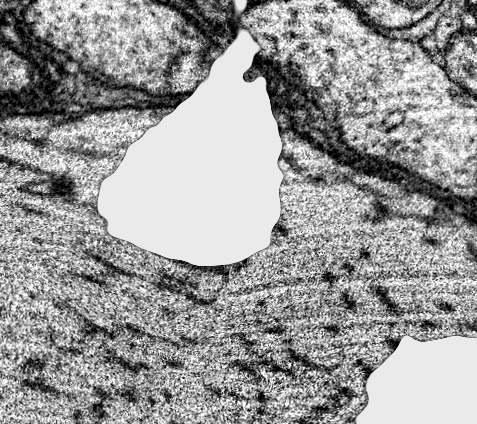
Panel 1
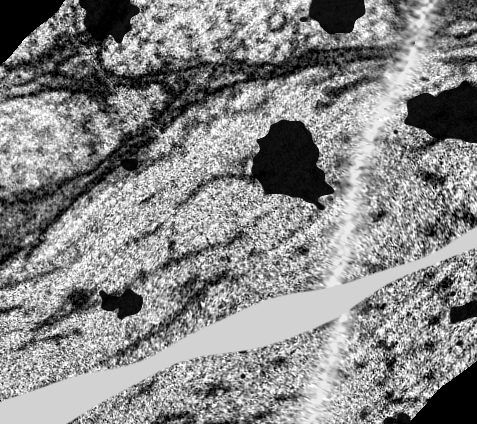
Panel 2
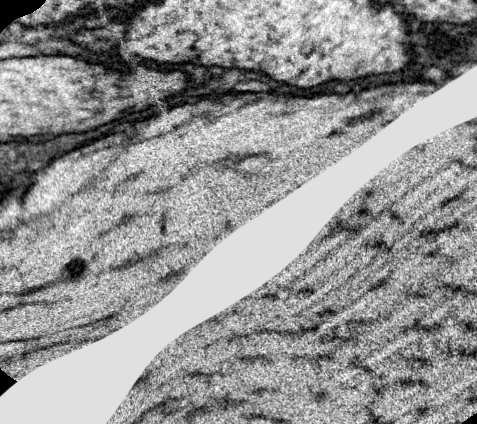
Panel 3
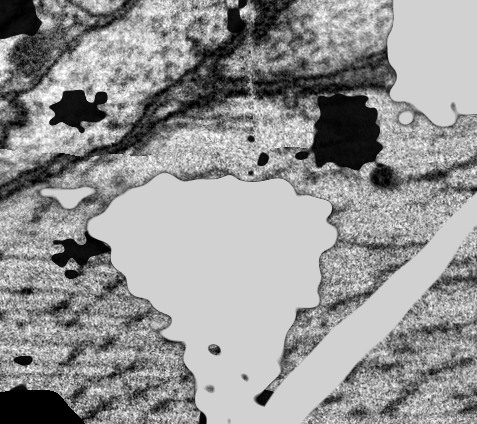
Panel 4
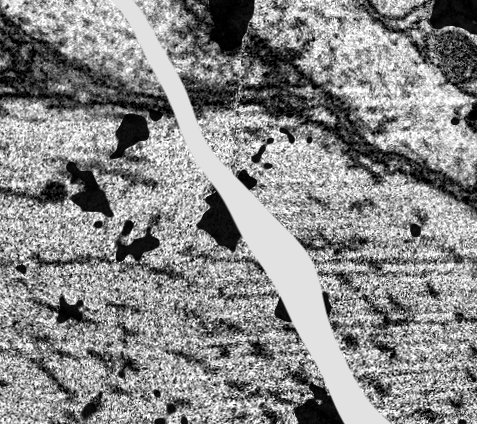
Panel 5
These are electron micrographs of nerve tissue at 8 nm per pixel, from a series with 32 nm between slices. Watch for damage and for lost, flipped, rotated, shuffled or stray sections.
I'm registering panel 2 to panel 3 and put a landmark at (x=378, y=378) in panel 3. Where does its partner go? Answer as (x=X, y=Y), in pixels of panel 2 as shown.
(x=388, y=349)

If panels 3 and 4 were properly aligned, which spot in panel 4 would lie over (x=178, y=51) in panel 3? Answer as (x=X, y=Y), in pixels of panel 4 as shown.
(x=208, y=39)

